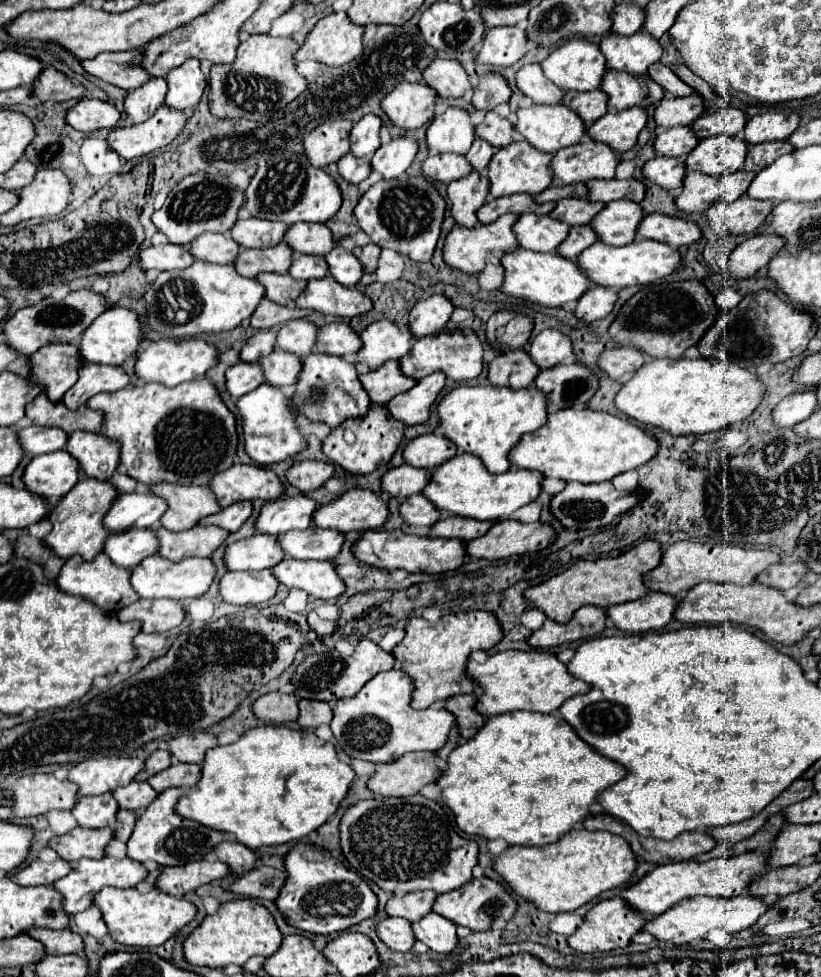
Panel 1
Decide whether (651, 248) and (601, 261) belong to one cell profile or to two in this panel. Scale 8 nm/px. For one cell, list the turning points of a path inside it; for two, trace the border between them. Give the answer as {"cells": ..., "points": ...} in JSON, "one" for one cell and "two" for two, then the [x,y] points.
{"cells":"one","points":[[630,265]]}

